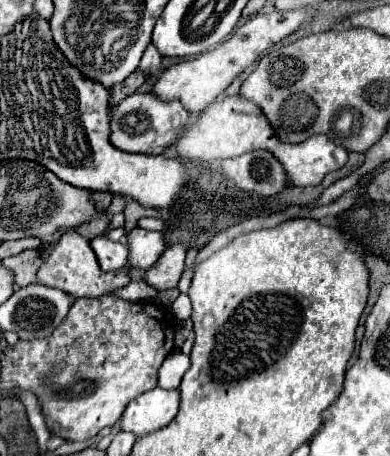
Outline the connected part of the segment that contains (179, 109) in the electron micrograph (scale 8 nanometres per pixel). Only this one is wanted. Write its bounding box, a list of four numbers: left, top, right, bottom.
[110,92,190,154]

